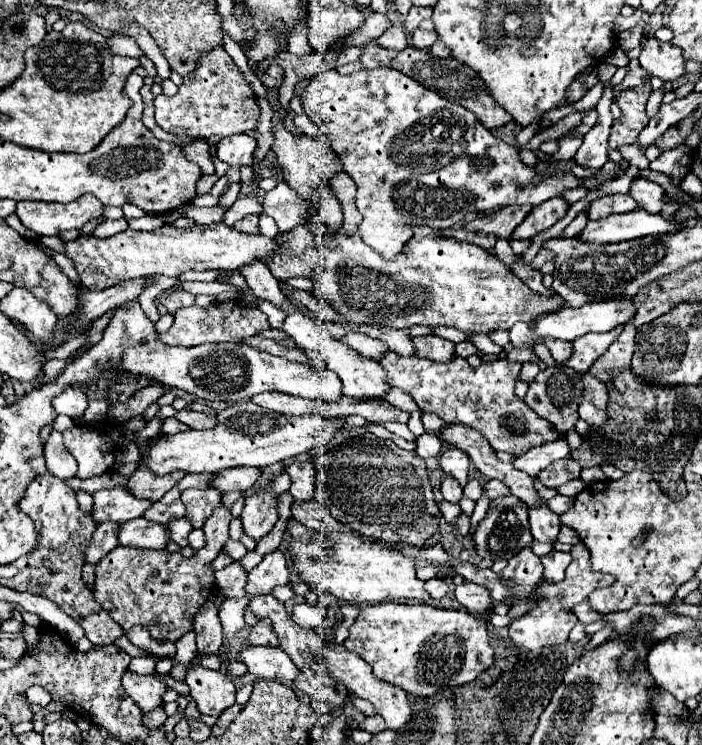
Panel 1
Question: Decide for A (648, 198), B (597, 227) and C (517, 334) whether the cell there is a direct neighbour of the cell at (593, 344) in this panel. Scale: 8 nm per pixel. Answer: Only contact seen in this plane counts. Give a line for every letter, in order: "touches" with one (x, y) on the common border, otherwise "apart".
A: apart
B: apart
C: touches (597, 332)

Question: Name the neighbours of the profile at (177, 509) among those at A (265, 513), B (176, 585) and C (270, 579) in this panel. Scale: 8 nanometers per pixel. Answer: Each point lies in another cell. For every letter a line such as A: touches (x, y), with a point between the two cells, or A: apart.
A: apart
B: apart
C: apart

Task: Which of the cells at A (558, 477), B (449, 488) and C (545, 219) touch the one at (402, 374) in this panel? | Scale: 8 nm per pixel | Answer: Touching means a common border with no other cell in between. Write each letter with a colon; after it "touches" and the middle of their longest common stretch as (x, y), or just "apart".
A: apart
B: apart
C: apart

